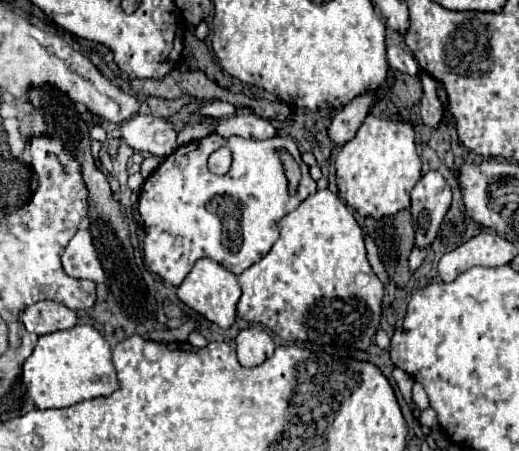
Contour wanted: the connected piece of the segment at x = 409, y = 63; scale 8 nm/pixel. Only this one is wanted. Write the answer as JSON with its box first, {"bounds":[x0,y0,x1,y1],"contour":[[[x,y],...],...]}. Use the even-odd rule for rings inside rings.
{"bounds":[387,47,419,77],"contour":[[[387,47],[387,59],[389,59],[389,65],[401,73],[407,73],[411,77],[415,77],[419,73],[419,67],[417,67],[417,61],[413,57],[413,53],[405,47]]]}

